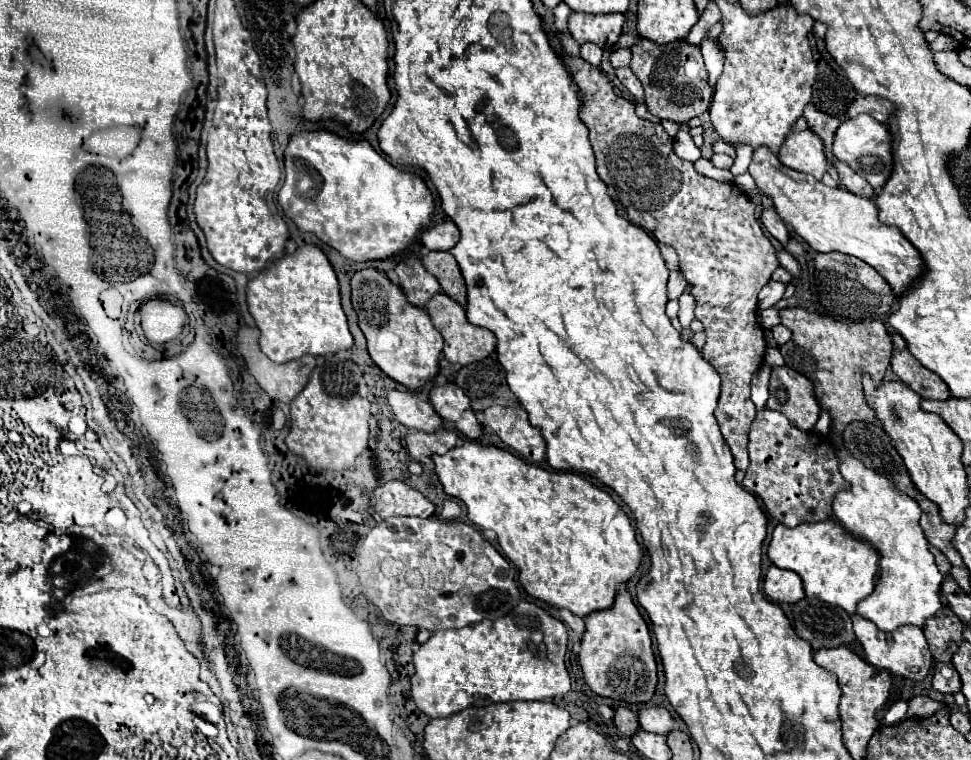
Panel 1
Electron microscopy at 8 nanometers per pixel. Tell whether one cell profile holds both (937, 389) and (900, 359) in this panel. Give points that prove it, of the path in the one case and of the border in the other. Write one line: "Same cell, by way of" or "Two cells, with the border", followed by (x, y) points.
Same cell, by way of (919, 372)

